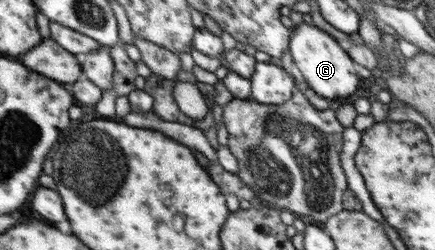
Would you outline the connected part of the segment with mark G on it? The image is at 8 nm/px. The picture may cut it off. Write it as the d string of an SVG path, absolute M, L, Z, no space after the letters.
M300 23L292 28L291 44L288 46L288 52L292 60L299 66L301 77L318 96L322 96L326 100L333 98L347 98L352 95L358 86L358 76L354 72L353 59L348 58L342 48L334 42L334 38L330 38L328 34L324 34L322 30L316 26L310 26L306 23Z

